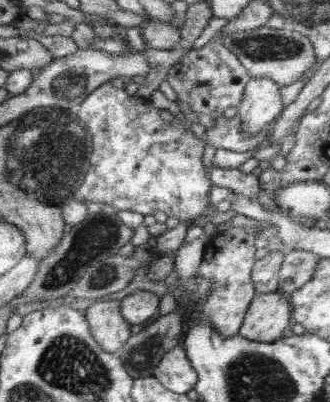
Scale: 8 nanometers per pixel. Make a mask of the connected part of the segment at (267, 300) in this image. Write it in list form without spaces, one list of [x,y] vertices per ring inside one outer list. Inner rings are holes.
[[[281,292],[258,293],[248,311],[241,334],[255,341],[274,343],[292,324],[292,304]]]

